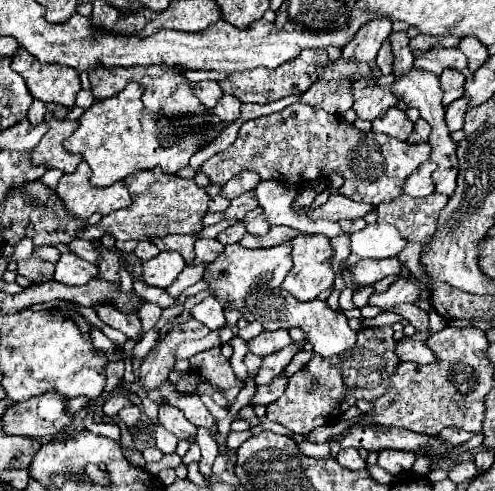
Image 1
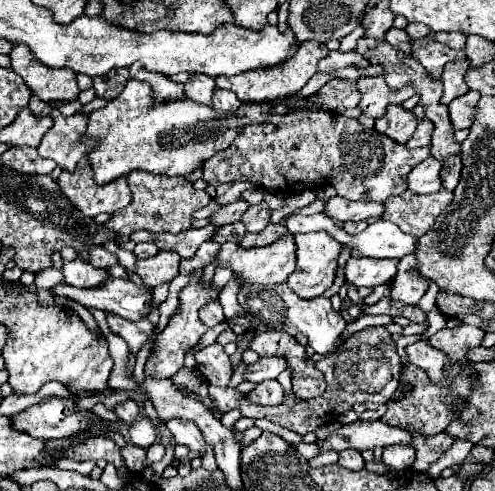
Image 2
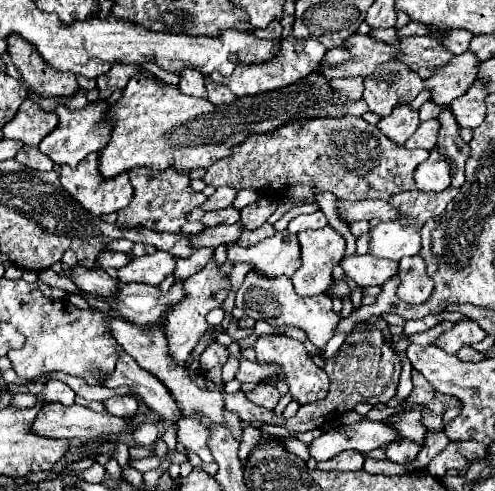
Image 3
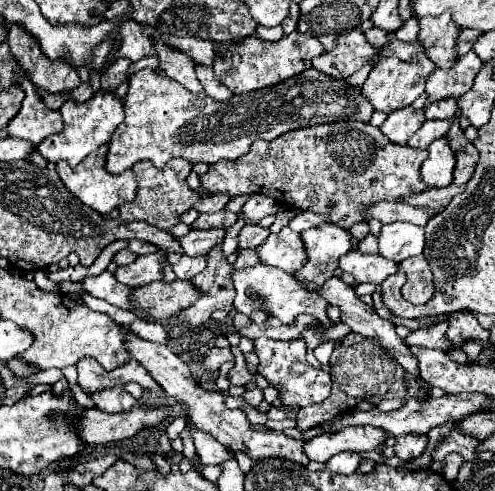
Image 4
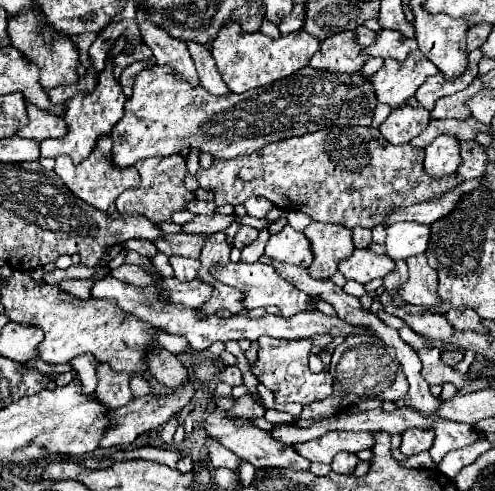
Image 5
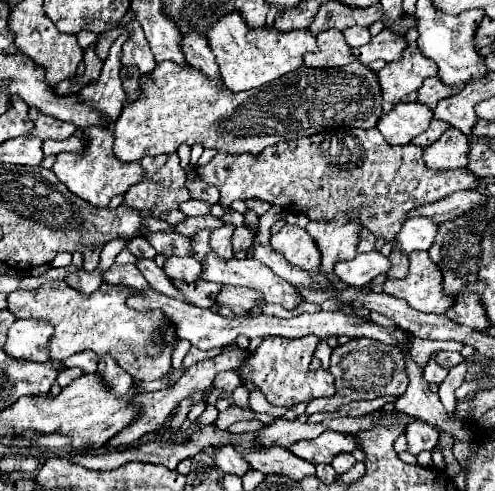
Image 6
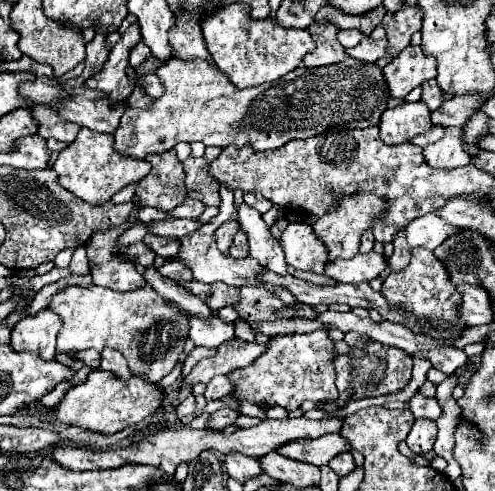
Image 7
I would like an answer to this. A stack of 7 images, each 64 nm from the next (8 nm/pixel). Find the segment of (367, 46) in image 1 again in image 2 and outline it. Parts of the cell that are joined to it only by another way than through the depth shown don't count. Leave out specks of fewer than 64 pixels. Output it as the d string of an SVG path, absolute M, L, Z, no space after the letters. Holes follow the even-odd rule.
M378 4L362 20L362 26L366 28L364 36L374 38L374 40L384 40L386 32L392 28L392 22L394 22L394 16L392 12L388 12L388 4Z

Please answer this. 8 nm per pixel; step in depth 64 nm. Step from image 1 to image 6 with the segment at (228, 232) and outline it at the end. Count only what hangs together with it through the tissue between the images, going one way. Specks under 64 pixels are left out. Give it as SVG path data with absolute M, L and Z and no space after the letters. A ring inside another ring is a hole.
M154 232L146 236L148 242L164 256L192 256L192 240L178 232Z

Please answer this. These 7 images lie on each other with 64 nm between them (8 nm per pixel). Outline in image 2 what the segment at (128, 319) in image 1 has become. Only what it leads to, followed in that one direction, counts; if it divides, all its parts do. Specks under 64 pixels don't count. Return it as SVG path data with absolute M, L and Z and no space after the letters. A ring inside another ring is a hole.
M112 312L106 314L106 322L114 334L122 336L128 342L128 348L132 350L132 354L136 354L142 348L142 344L150 338L154 330L154 324L146 320L132 322L132 320L124 320L122 316L112 316Z

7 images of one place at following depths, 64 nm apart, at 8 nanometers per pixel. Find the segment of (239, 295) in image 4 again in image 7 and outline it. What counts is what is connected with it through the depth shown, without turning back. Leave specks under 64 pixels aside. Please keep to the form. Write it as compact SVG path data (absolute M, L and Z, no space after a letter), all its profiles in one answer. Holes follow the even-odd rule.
M220 186L221 203L219 206L219 214L212 218L208 224L200 226L196 232L192 232L192 236L184 236L182 238L182 248L180 248L180 254L176 256L178 260L184 260L190 268L192 268L192 274L196 280L200 282L206 282L206 284L214 284L214 282L224 282L228 286L258 286L258 288L266 288L266 290L272 290L276 298L280 298L286 306L294 306L296 304L296 298L294 294L284 288L284 286L274 286L270 282L266 282L262 278L262 272L266 270L264 266L260 266L258 260L254 258L232 258L232 256L224 256L218 248L216 248L216 240L214 240L214 233L216 229L224 222L232 219L237 219L237 212L234 208L234 193L226 186Z

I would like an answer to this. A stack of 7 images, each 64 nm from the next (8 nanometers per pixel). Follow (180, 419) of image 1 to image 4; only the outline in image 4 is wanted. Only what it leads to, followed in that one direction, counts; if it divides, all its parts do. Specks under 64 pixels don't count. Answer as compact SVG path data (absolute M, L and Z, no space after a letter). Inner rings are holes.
M190 420L186 422L186 428L192 434L192 442L202 464L220 464L220 460L224 460L224 448L220 442L212 440L212 436L208 436L206 432L200 432Z

